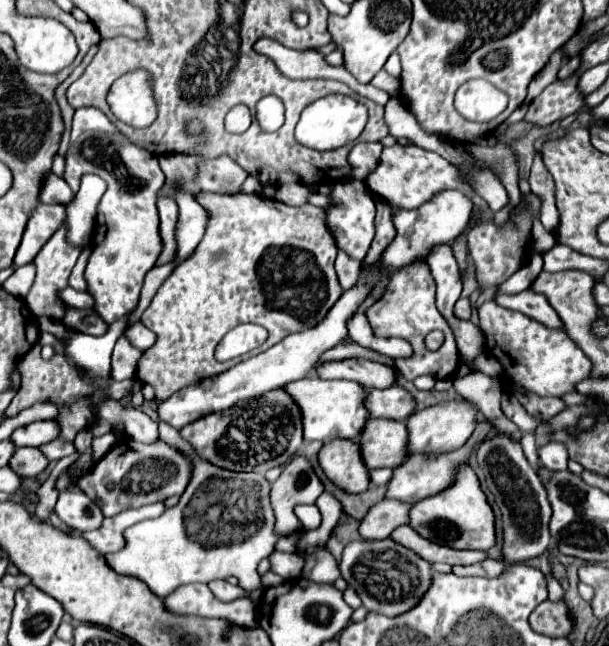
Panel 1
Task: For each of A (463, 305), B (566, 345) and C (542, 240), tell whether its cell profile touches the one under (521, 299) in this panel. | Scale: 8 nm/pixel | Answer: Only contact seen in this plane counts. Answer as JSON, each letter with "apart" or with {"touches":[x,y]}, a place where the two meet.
{"A":"apart","B":{"touches":[526,316]},"C":"apart"}

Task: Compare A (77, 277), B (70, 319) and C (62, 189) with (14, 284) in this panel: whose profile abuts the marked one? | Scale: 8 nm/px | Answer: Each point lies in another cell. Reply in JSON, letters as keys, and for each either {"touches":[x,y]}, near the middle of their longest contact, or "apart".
{"A":"apart","B":"apart","C":"apart"}

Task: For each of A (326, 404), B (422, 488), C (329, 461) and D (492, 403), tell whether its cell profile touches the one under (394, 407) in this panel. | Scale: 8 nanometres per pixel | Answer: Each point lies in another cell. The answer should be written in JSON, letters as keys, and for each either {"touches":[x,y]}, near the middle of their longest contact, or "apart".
{"A":{"touches":[364,405]},"B":"apart","C":"apart","D":"apart"}

